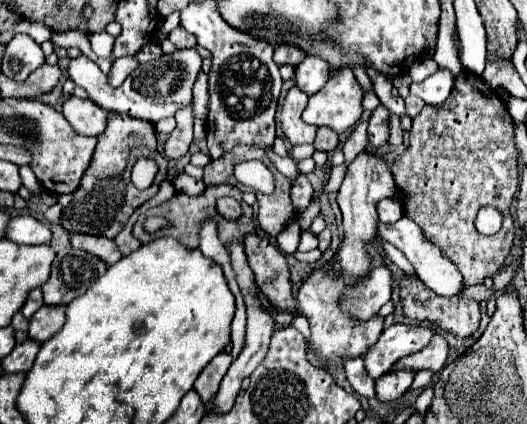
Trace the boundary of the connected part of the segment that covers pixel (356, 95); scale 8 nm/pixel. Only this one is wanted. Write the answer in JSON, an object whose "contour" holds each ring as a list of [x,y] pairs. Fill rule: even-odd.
{"contour":[[[352,70],[332,74],[326,86],[310,96],[302,120],[312,126],[326,126],[342,134],[362,116],[362,90]]]}

